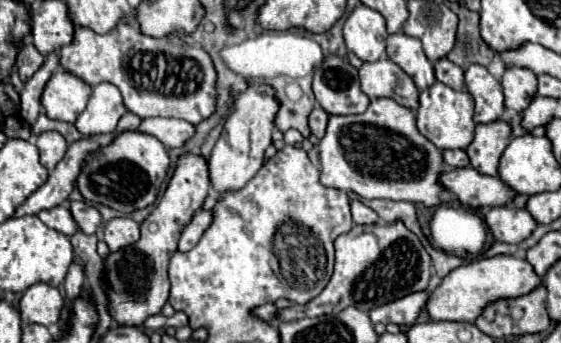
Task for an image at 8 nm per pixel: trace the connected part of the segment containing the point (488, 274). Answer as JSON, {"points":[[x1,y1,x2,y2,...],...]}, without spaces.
{"points":[[496,255,490,259,478,259,468,265,462,265,454,269,450,275,444,277,442,285,436,287,430,295,430,301,426,305,430,317,434,321,466,321,472,323,480,311,492,303,492,299,504,299,504,297,520,297,528,291,536,289,542,283,542,279,536,275,534,267,514,255]]}

